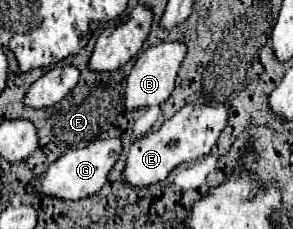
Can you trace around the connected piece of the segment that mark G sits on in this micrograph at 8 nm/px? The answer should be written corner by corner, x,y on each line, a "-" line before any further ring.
99,140
95,144
89,144
79,150
71,150
65,156
57,158
41,176
37,176
31,186
35,194
39,196
51,196
51,198
61,198
61,200
81,200
97,190
107,182
107,174
113,168
115,160
119,158
121,152
121,140

